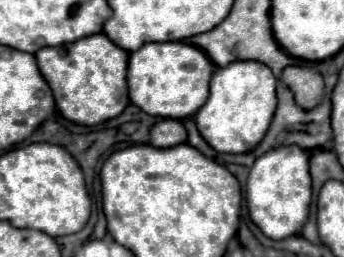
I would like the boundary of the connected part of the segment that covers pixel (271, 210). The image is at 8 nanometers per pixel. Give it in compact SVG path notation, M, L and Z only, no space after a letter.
M279 146L255 160L249 170L245 200L251 220L271 240L283 240L301 232L311 204L309 156L299 146Z

